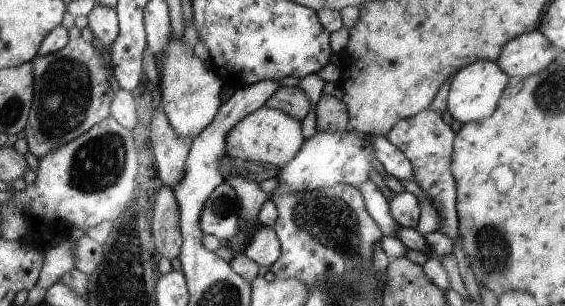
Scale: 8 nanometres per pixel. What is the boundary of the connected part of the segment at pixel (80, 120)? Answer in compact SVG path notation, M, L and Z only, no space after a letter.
M78 39L68 43L50 55L36 55L32 59L34 71L34 97L29 121L25 127L25 140L29 152L40 159L46 153L66 145L88 132L93 125L104 120L112 112L110 73L94 49L94 44Z

